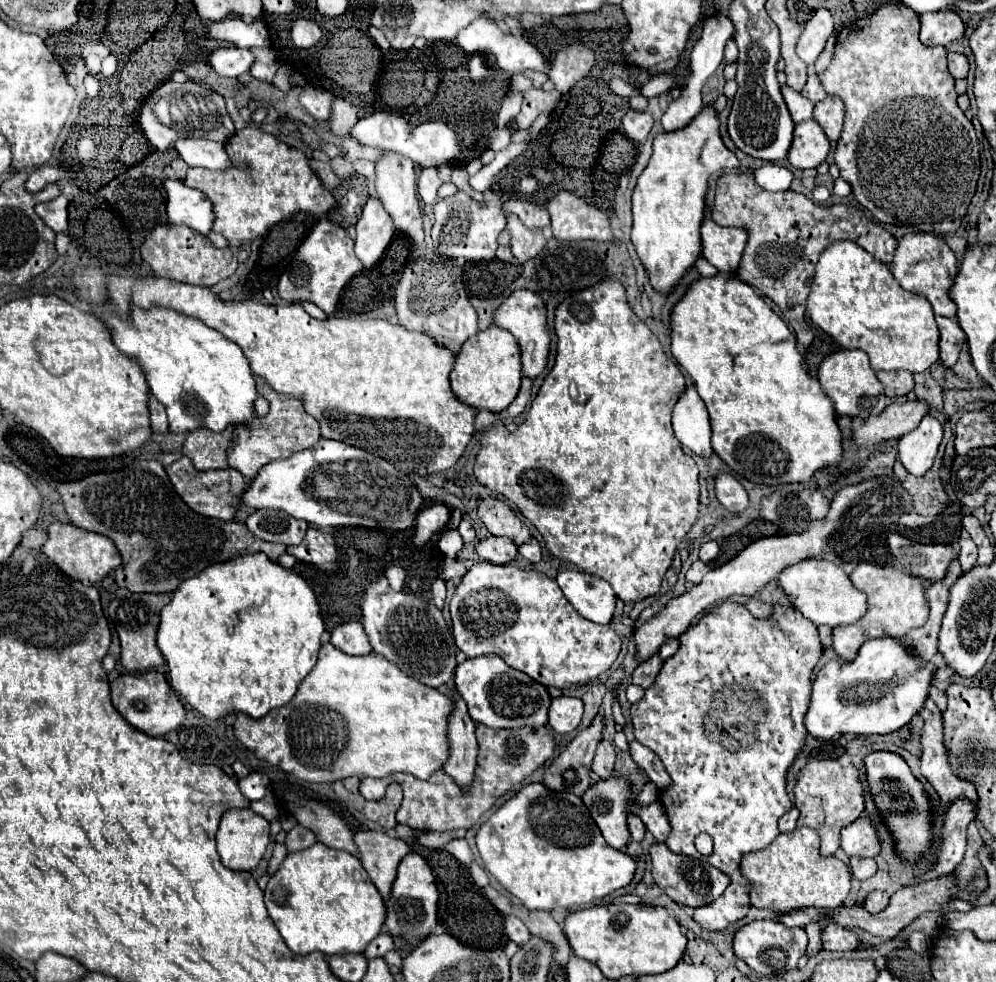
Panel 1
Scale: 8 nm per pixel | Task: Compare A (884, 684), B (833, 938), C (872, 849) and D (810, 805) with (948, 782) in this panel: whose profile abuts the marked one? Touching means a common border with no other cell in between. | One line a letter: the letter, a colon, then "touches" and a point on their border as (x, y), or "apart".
A: touches (922, 706)
B: apart
C: apart
D: apart

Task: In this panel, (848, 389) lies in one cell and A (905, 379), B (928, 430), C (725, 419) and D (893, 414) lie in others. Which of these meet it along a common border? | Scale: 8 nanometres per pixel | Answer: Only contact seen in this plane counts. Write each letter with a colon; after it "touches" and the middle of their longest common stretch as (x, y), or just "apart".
A: touches (882, 386)
B: apart
C: touches (827, 395)
D: touches (873, 415)

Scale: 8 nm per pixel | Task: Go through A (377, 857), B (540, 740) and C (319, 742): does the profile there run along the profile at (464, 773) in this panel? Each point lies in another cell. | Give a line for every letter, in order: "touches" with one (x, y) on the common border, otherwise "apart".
A: apart
B: touches (474, 770)
C: touches (447, 734)

